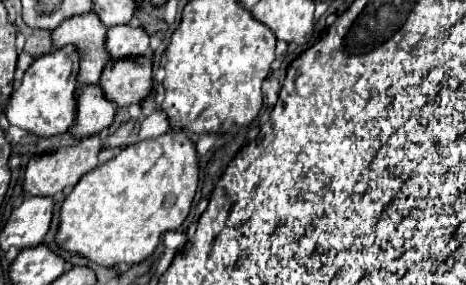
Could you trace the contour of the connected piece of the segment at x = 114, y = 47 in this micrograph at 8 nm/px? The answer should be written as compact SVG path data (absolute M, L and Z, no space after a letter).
M113 26L107 30L107 50L115 60L141 56L149 50L149 34L141 26Z

